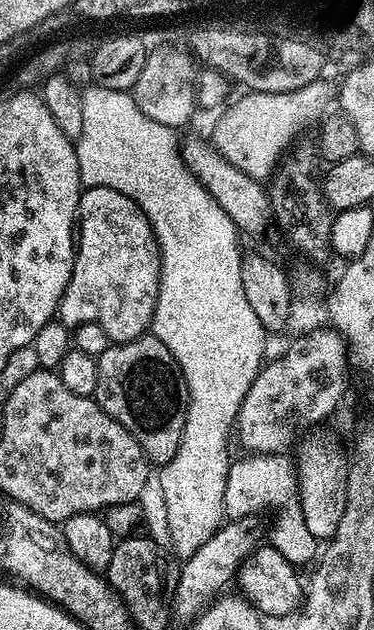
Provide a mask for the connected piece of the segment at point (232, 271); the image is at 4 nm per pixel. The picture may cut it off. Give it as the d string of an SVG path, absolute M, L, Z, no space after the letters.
M89 86L81 91L81 100L82 132L74 140L81 185L84 188L118 190L118 194L129 196L140 207L142 214L146 214L152 233L156 236L156 244L160 247L160 289L150 332L164 343L166 350L170 350L188 387L188 409L182 442L178 442L174 458L163 464L158 473L165 498L166 527L172 531L172 540L176 543L175 555L180 558L191 556L195 549L201 548L218 531L226 518L240 520L242 516L276 506L279 510L276 526L270 532L271 547L294 566L313 563L319 553L320 542L306 526L304 510L299 501L299 471L295 459L290 459L287 453L250 454L236 461L228 470L228 438L230 442L239 408L266 360L264 327L262 322L258 322L254 310L250 310L250 302L246 302L246 290L242 290L244 256L240 252L240 229L230 214L226 214L218 202L214 202L206 186L202 186L202 182L198 182L198 178L194 178L194 174L190 174L184 165L179 141L176 142L177 133L161 122L148 118L138 108L131 91Z

